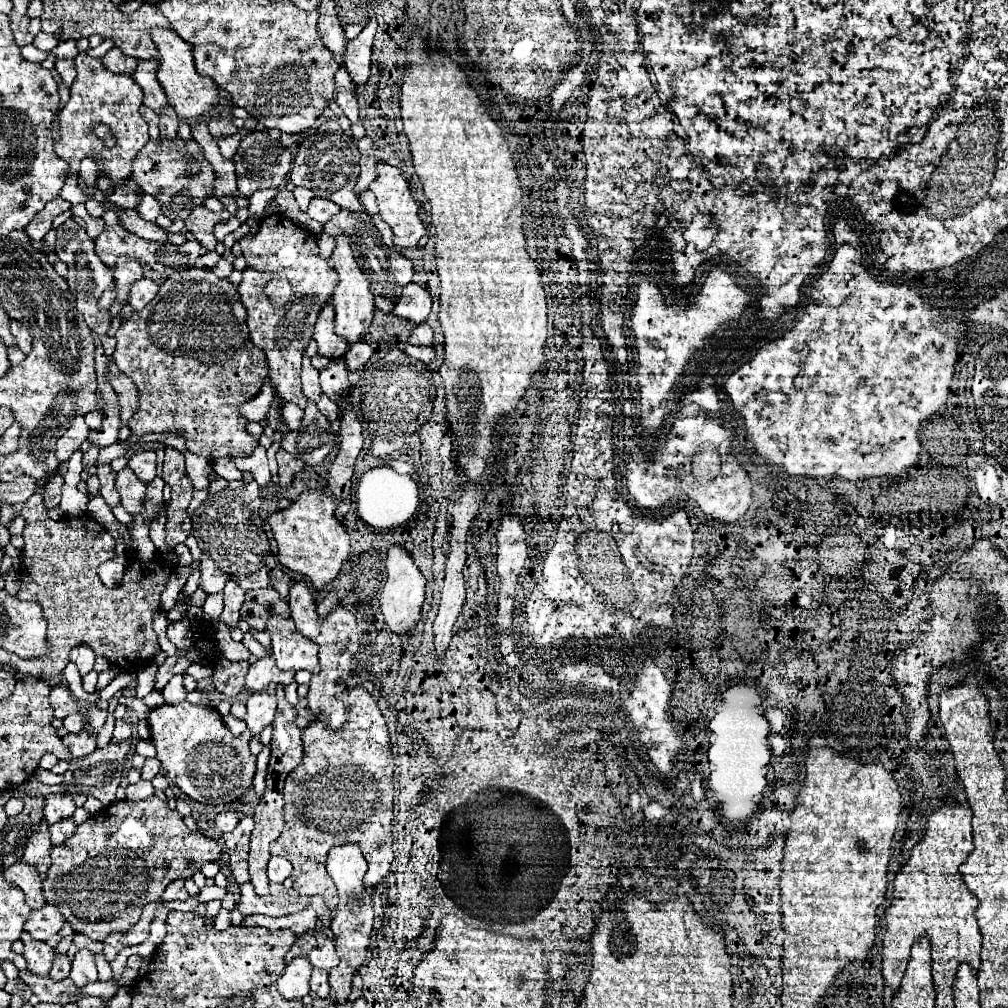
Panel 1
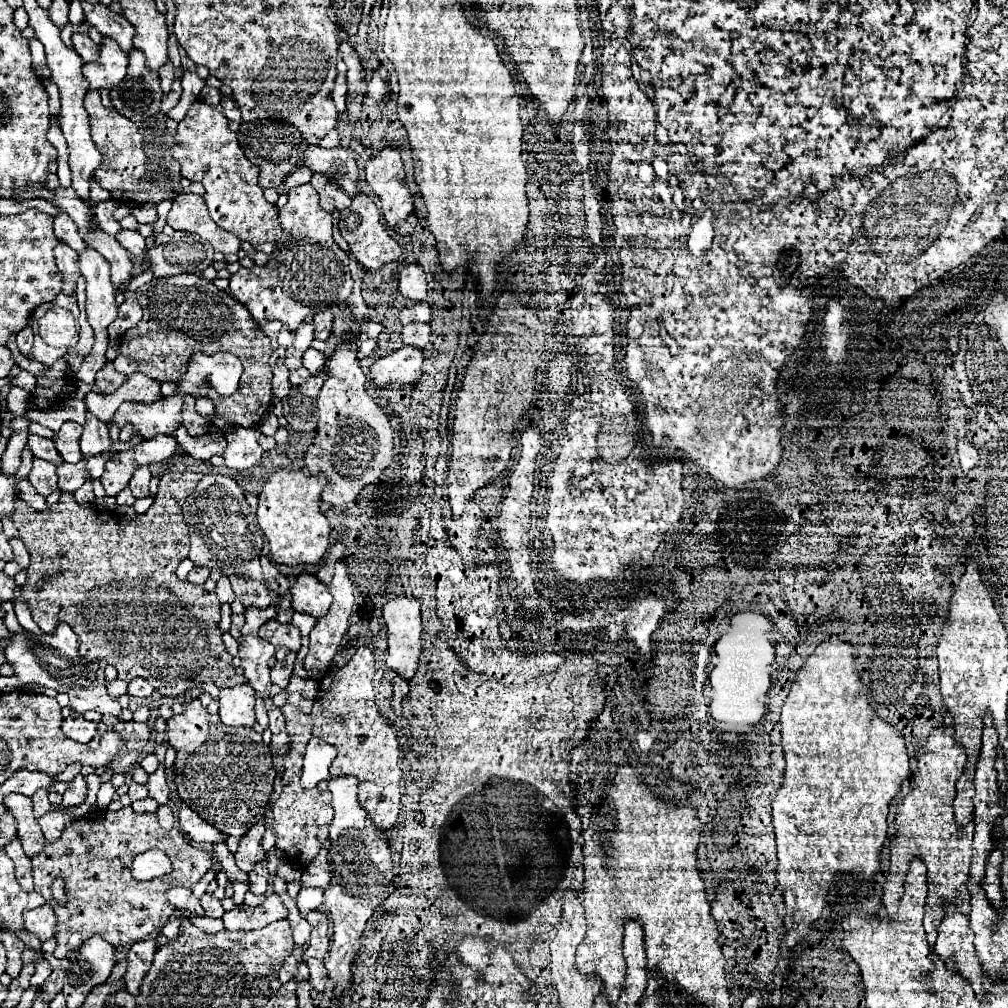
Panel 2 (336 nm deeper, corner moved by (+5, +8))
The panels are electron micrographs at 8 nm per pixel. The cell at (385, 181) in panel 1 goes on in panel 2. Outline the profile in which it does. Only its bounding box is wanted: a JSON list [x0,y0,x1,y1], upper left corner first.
[364,148,414,226]

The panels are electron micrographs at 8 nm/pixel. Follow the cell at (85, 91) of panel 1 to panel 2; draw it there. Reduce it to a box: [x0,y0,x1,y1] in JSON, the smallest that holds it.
[82,36,128,90]

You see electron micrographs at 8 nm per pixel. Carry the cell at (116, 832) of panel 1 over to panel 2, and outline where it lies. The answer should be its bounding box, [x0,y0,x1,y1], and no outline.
[32,806,212,958]

